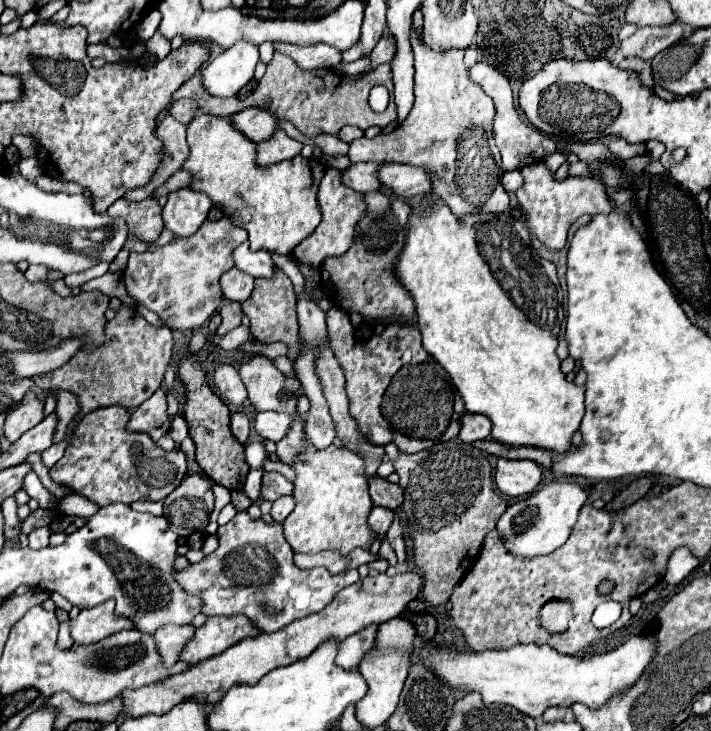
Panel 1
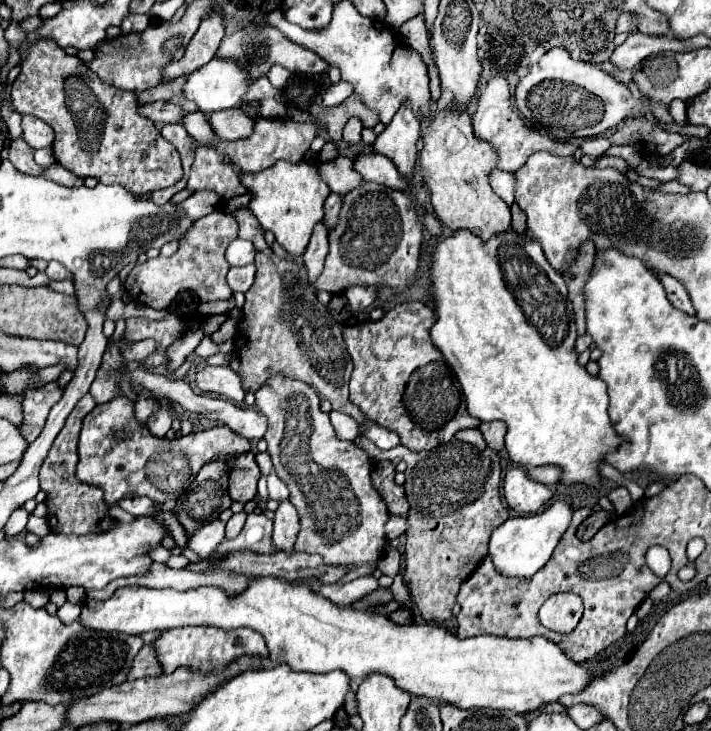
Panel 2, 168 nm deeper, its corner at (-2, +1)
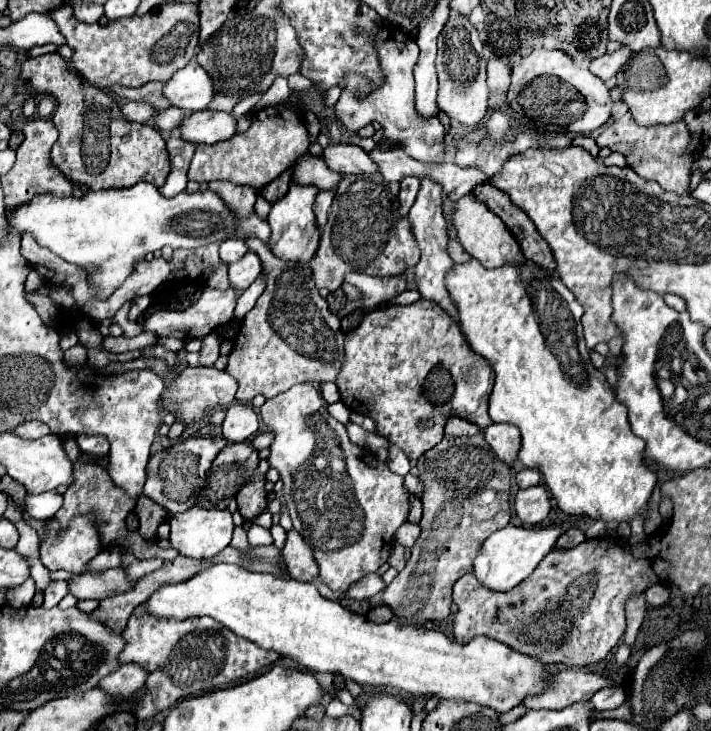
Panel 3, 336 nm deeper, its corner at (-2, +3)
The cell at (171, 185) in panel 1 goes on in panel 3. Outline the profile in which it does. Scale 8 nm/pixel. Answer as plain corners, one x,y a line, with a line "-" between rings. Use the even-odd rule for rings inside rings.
291,105
267,107
255,115
255,121
245,133
239,133
227,141
213,145
199,143
193,155
191,167
187,171
189,181
209,183
209,181
231,181
235,185
247,185
255,191
269,185
285,169
289,169
301,155
309,149
307,127
303,119
295,113

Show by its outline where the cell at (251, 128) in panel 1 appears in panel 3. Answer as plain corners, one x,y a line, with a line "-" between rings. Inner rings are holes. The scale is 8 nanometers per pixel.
205,109
205,111
193,113
191,117
187,117
179,129
185,141
211,145
215,141
233,137
237,133
237,121
231,113

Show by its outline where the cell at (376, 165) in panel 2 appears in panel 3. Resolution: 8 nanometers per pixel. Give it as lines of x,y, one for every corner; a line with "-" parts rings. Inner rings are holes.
329,145
323,151
323,159
335,171
345,175
349,173
379,173
377,163
369,157
369,153
357,145

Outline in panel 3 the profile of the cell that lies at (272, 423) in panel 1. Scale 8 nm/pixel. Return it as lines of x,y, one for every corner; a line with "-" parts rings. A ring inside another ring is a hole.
233,403
225,409
223,437
231,443
243,443
251,439
259,429
259,417
251,405

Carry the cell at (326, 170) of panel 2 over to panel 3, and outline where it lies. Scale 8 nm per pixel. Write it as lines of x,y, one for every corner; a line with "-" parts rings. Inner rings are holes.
307,153
299,157
295,163
293,181
311,183
311,185
317,185
319,189
335,189
341,179
343,179
343,173
329,169
323,157
313,157

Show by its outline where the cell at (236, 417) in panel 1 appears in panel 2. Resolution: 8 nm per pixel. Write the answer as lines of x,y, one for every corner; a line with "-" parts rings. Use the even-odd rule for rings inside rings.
117,397
109,403
97,405
85,419
79,437
79,465
77,479
89,485
99,485
105,491
105,501
115,505
127,493
145,495
155,503
175,501
193,483
199,469
219,457
247,453
249,439
235,435
229,427
213,427
201,433
189,433
177,439
161,439
139,427
133,415
131,399
-
119,431
129,431
131,439
119,439

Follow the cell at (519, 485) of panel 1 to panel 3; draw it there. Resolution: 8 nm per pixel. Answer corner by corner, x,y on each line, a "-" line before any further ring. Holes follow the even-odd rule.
535,485
527,489
519,489
515,495
515,513
525,525
541,523
551,511
549,493
545,485

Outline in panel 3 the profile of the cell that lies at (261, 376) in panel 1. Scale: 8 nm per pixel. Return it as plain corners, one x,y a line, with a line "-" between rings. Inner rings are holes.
297,383
289,391
267,399
261,407
261,419
273,433
267,461
279,471
285,483
283,497
289,505
293,527
313,549
313,557
319,565
319,579
331,589
345,591
363,575
375,573
391,553
395,529
407,521
409,493
403,489
403,477
393,473
387,463
377,463
365,449
349,441
345,425
327,413
321,391
317,391
313,383

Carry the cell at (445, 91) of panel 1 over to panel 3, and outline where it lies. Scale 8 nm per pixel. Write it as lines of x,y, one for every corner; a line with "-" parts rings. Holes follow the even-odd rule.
467,193
467,195
463,195
461,199
455,201
455,207
453,207
453,213
451,213
451,221
453,221
457,239
463,245
463,249
471,257
481,261
483,267
495,267
495,265
503,265
503,263
509,263
509,261
519,261
517,255
521,255
521,249
519,249
515,237
511,235
511,231
473,193

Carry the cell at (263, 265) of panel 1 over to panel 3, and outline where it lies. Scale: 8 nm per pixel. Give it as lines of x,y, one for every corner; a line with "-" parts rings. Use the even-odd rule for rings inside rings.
227,239
223,241
221,249
219,249
219,257
223,257
225,263
233,263
233,261
239,261
243,257
243,253
247,253
249,247
245,241
241,239

